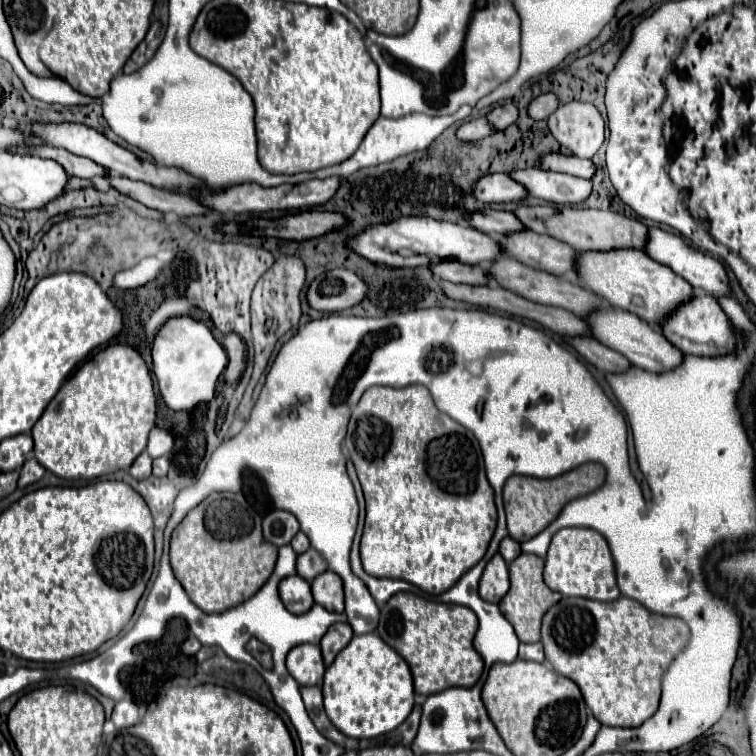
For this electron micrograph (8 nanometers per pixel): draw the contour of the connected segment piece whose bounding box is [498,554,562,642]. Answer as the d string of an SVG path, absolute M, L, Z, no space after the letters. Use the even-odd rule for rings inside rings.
M520 554L516 560L510 562L510 590L500 600L500 610L508 618L508 622L514 626L516 636L520 642L538 642L540 640L540 620L544 612L556 604L562 596L558 592L552 592L544 580L542 580L542 568L544 560L536 554Z

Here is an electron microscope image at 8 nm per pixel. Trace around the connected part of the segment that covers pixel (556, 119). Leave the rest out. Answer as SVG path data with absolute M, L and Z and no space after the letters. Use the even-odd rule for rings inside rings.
M560 104L546 122L556 140L574 156L592 158L604 142L604 120L592 104Z

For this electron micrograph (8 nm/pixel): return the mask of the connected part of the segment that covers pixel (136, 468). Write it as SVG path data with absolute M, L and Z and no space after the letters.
M142 452L136 460L134 460L134 464L130 466L130 476L134 476L136 480L144 480L144 478L148 478L152 474L152 458L146 454L146 452Z

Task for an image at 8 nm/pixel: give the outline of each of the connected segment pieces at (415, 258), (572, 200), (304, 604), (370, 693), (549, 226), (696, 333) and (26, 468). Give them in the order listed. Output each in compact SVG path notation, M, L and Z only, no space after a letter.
M396 218L396 222L388 222L388 226L366 226L360 234L352 236L346 244L354 254L398 268L416 268L428 262L442 262L442 260L458 260L466 264L488 264L500 254L500 246L490 236L470 228L460 226L454 222L434 220L434 218Z
M538 168L512 170L508 176L516 178L522 186L526 186L530 196L536 196L554 204L580 204L592 192L592 182L584 178L574 178L568 174L546 172Z
M298 574L284 578L278 586L278 592L280 592L280 600L292 614L304 614L312 608L314 600L312 600L310 584Z
M378 634L354 636L352 642L326 668L324 708L330 722L350 738L376 738L398 728L414 706L412 674L402 656L398 656Z
M518 206L514 214L526 228L534 230L536 234L552 236L560 242L568 242L568 246L572 246L574 250L614 250L614 248L642 250L646 244L646 226L618 212L578 206Z
M694 294L692 302L684 302L684 306L676 306L664 322L660 322L660 332L668 342L672 342L678 350L684 350L684 354L696 354L696 356L720 356L734 350L734 344L738 340L734 328L730 326L726 314L718 306L716 298L708 294Z
M30 456L24 466L22 466L22 472L20 472L20 480L18 480L18 488L26 488L28 484L34 484L42 478L44 474L44 468L38 464L38 460L34 456Z

